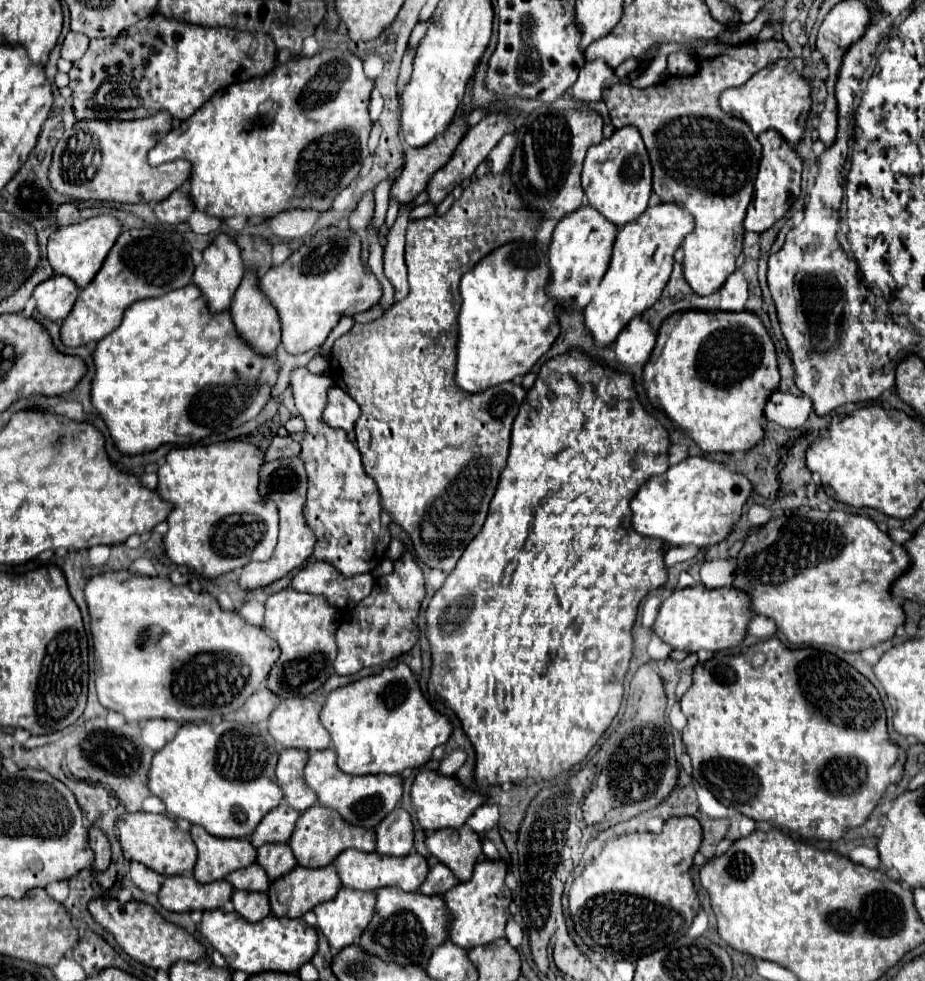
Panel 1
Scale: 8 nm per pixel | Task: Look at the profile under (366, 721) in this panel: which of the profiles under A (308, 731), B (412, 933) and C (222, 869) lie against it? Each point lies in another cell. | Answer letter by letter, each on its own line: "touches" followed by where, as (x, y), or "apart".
A: touches (323, 725)
B: apart
C: apart

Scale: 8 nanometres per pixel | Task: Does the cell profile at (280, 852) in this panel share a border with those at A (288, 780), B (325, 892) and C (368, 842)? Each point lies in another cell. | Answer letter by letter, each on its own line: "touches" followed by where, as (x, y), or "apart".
A: apart
B: touches (283, 874)
C: touches (292, 853)

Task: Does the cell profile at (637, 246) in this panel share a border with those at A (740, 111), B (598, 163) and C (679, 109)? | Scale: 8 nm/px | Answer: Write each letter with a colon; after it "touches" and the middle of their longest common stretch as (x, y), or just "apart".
A: apart
B: touches (634, 219)
C: touches (688, 214)

